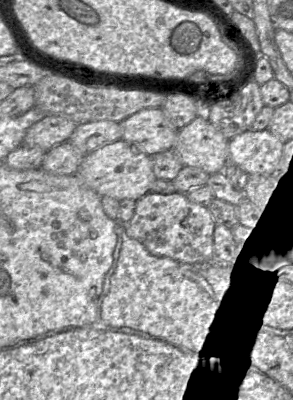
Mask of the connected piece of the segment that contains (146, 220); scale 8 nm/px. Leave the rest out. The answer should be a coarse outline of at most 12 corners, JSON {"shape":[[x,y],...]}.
{"shape":[[147,193],[124,225],[155,256],[216,259],[216,222],[185,193]]}

